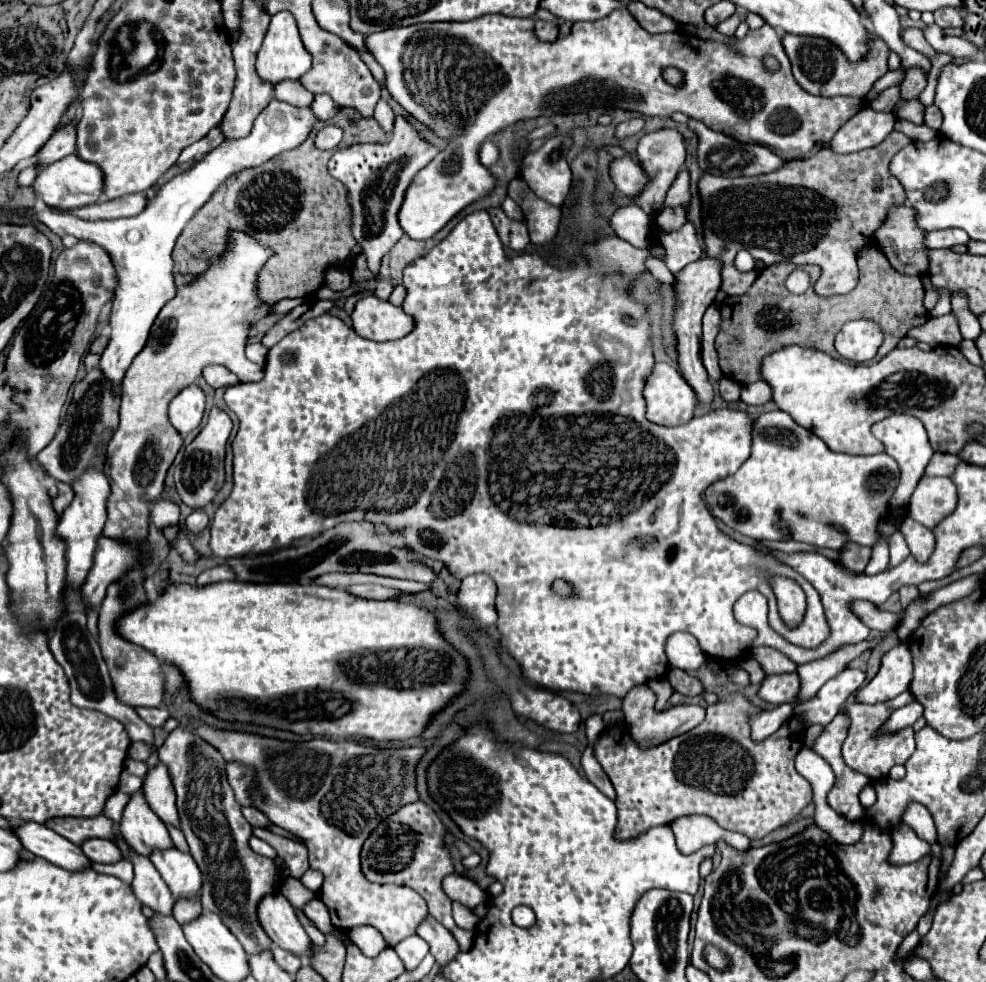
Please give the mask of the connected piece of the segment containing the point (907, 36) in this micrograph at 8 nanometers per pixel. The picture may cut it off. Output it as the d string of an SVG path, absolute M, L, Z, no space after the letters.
M917 28L901 29L901 37L906 45L921 52L930 61L936 56L937 52L926 41L922 30Z

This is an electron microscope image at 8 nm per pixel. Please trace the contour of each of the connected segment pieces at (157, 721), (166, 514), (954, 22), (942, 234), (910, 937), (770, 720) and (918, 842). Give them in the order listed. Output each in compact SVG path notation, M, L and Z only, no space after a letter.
M136 709L136 713L150 725L150 727L162 727L168 721L168 711L166 709Z
M160 499L160 501L152 503L150 517L158 529L162 529L166 525L176 525L180 519L180 507L170 499Z
M940 9L940 11L934 11L934 19L940 27L944 29L962 29L964 27L964 19L960 15L960 11L956 9Z
M942 229L942 231L928 231L924 237L926 249L950 249L958 243L968 243L970 237L960 229Z
M913 930L910 934L908 934L904 941L902 941L902 945L900 945L900 949L898 949L898 953L896 953L896 959L902 959L908 955L908 953L918 945L920 942L920 936L917 930Z
M788 704L777 706L772 711L762 711L750 717L750 727L752 727L752 737L754 741L762 741L774 731L778 731L781 725L793 715L792 707Z
M898 825L894 831L894 853L890 855L890 859L894 863L910 863L910 861L916 861L920 857L924 857L928 851L930 851L930 843L922 837L918 837L918 833L908 827L908 825Z

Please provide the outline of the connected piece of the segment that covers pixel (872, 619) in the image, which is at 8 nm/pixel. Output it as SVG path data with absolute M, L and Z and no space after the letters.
M856 601L852 603L852 611L856 611L856 615L860 615L862 623L868 625L870 629L876 629L876 631L882 631L882 633L888 633L888 631L894 631L898 621L900 621L900 613L888 613L888 611L882 611L878 609L876 605L868 603L868 601Z

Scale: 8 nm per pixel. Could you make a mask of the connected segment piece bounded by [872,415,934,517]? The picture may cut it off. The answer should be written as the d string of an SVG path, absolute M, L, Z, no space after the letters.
M890 415L890 417L882 419L882 421L878 421L872 427L872 433L876 435L876 439L880 439L884 443L886 453L892 455L898 461L900 469L902 469L900 487L896 487L896 493L892 497L892 507L890 507L890 517L900 517L906 511L908 499L910 499L912 491L916 489L916 481L922 477L924 467L928 465L934 451L932 451L932 445L928 441L928 437L926 437L924 425L920 423L920 419L916 419L912 415Z

